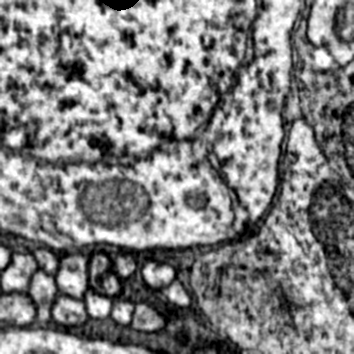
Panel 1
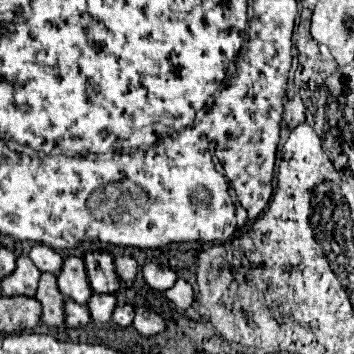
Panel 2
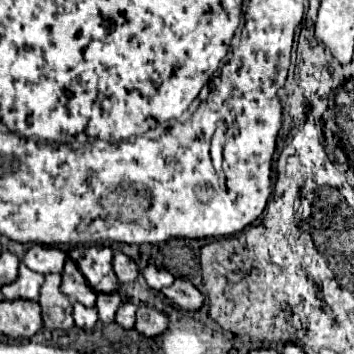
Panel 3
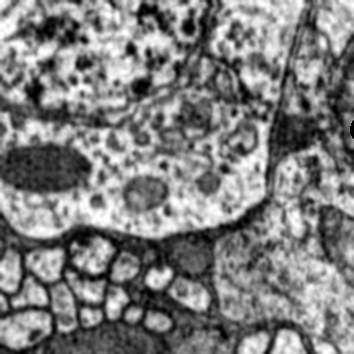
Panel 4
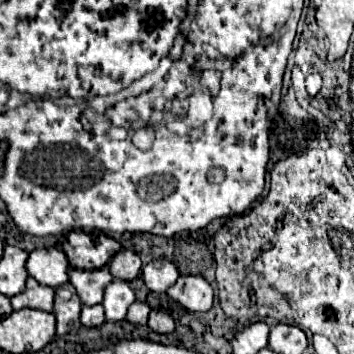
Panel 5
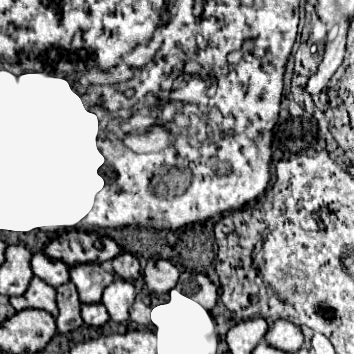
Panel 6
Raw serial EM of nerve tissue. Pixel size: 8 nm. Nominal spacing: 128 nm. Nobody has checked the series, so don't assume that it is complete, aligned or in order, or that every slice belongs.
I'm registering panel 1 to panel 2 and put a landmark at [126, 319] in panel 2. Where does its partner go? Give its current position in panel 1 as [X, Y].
[126, 319]

